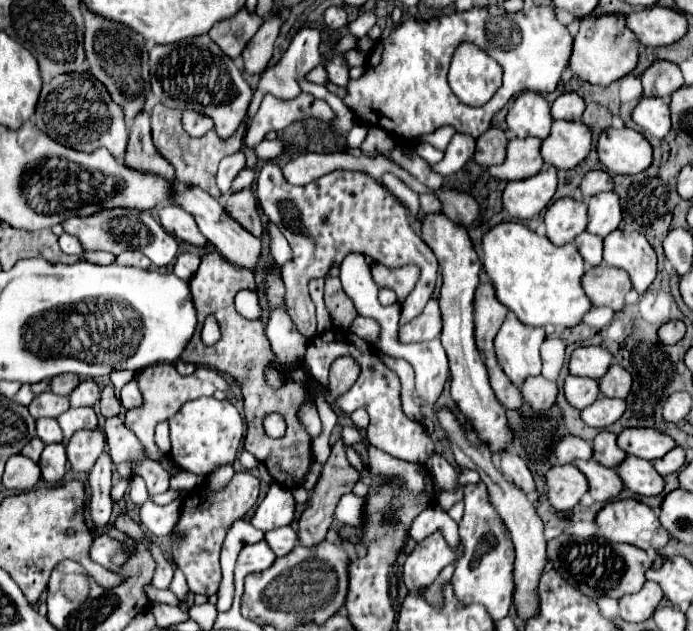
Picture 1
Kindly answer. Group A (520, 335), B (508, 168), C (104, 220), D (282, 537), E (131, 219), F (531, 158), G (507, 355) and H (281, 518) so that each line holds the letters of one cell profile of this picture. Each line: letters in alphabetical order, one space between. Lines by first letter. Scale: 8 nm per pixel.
A G
B F
C E
D
H

